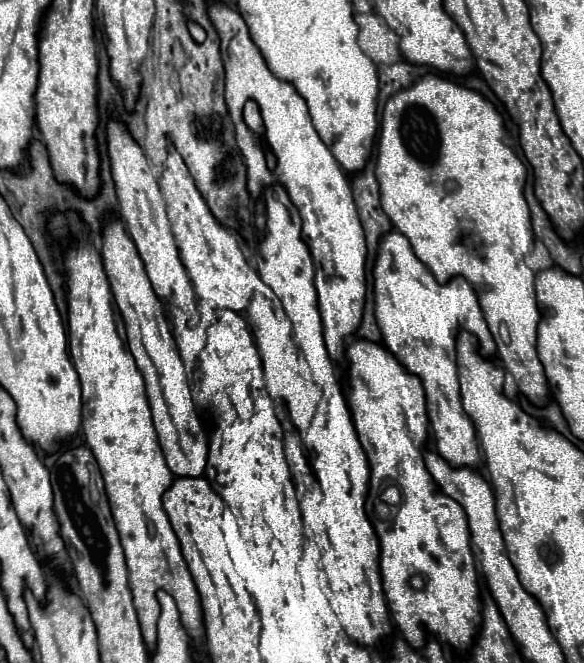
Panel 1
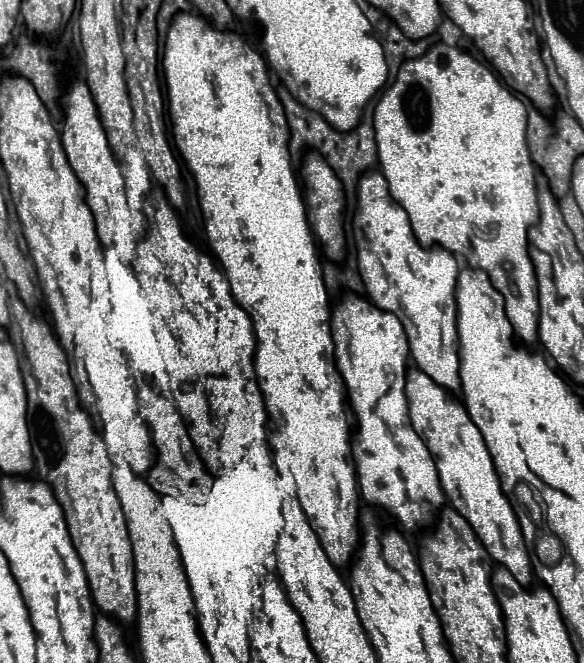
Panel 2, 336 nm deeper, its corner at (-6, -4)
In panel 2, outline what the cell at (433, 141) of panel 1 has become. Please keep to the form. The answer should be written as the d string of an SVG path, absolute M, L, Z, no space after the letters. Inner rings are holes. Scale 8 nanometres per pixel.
M436 44L430 48L428 54L414 58L414 60L406 60L400 66L398 78L394 82L392 88L388 88L382 96L382 100L378 102L376 110L374 110L374 130L376 130L376 146L378 146L378 160L380 160L380 170L384 174L384 178L388 180L388 190L390 196L408 212L410 222L412 222L412 230L420 242L422 248L432 248L434 244L440 244L442 248L446 248L448 252L458 252L468 260L470 268L482 268L488 272L492 286L502 292L502 296L506 298L506 316L510 320L510 324L514 326L514 340L518 344L526 344L526 346L534 346L538 342L538 316L540 316L540 308L538 308L538 280L536 280L536 272L534 272L534 264L528 256L528 228L538 224L538 202L536 202L536 180L534 180L534 166L532 166L532 158L526 146L526 126L528 126L528 118L526 118L526 108L520 100L516 100L494 76L492 72L482 66L480 62L476 62L470 54L466 54L460 48L452 48L446 44ZM510 260L514 264L512 270L512 278L518 282L520 286L520 298L514 298L508 290L508 274L502 270L502 262Z

